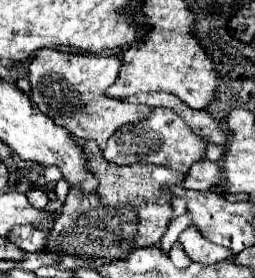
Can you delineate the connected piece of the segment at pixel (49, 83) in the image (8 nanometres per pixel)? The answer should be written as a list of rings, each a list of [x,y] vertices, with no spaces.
[[[43,48],[35,52],[35,58],[29,64],[29,84],[31,84],[31,100],[37,104],[37,108],[59,126],[67,128],[71,136],[79,140],[95,140],[99,148],[105,146],[107,138],[117,132],[119,126],[139,122],[149,116],[153,110],[151,106],[143,104],[123,104],[121,100],[111,100],[105,96],[105,88],[109,88],[117,80],[117,72],[121,68],[121,60],[117,56],[93,56],[93,54],[71,54],[71,52],[59,52],[53,48]]]

